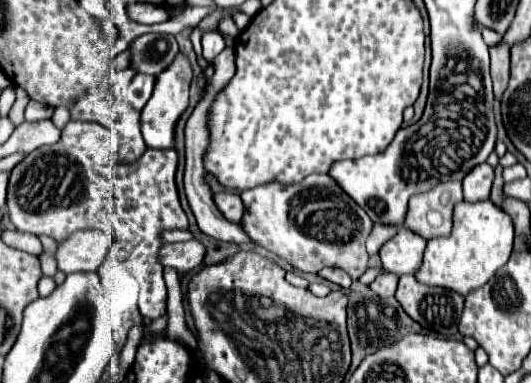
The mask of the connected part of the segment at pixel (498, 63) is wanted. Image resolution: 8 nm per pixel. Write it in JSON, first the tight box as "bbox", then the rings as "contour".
{"bbox":[489,41,510,99],"contour":[[[505,41],[489,47],[491,51],[491,77],[495,97],[501,99],[510,78],[510,48]]]}

